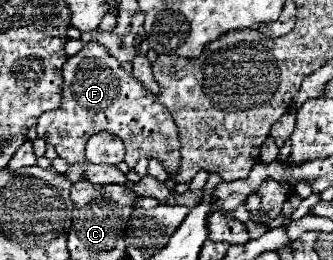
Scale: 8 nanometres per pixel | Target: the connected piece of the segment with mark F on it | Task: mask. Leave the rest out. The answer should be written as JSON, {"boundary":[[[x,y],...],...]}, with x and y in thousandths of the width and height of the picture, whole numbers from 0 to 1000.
{"boundary":[[[258,162],[234,208],[198,231],[186,285],[186,400],[168,423],[132,431],[108,485],[114,523],[156,554],[180,608],[204,631],[252,615],[252,562],[264,531],[300,500],[324,500],[372,546],[372,623],[390,646],[402,646],[414,608],[474,608],[505,669],[535,654],[541,531],[511,431],[396,285],[384,285],[306,169]]]}

